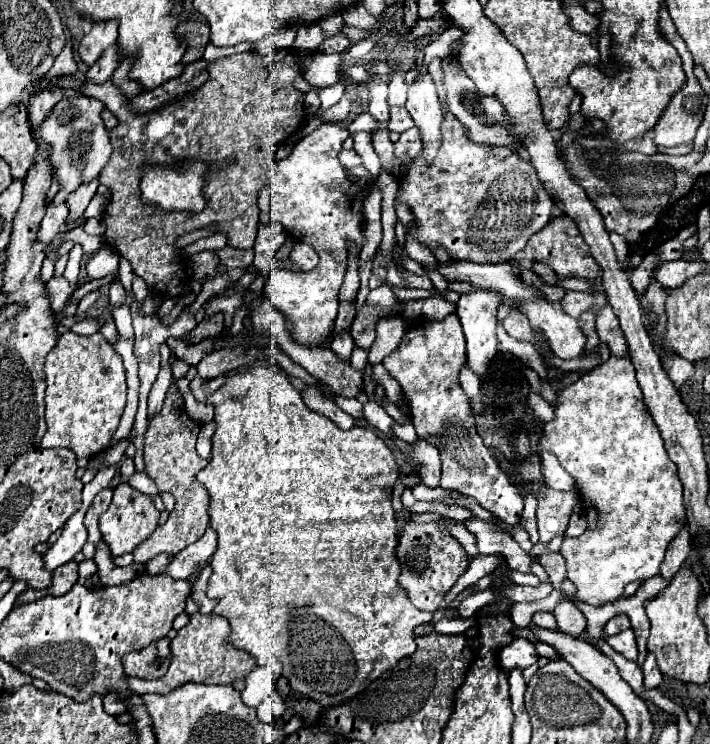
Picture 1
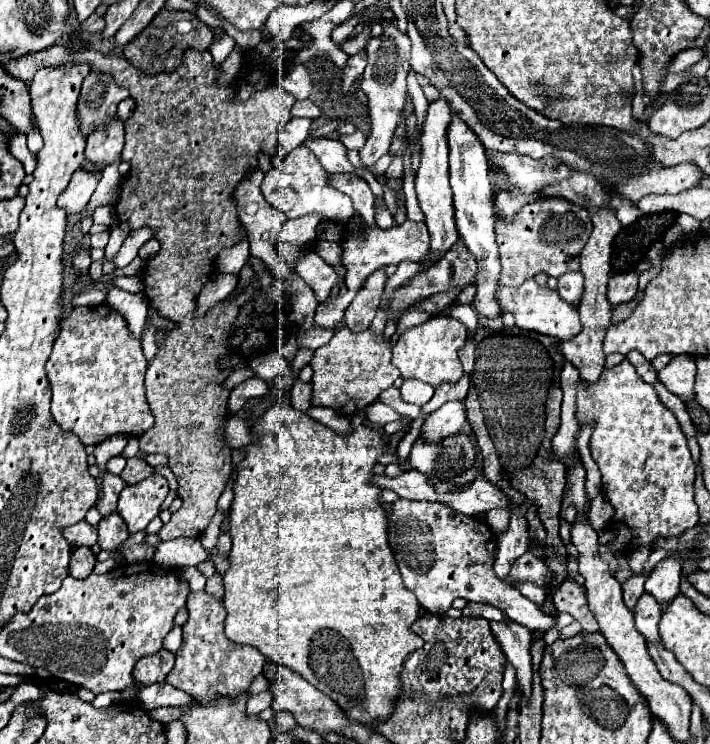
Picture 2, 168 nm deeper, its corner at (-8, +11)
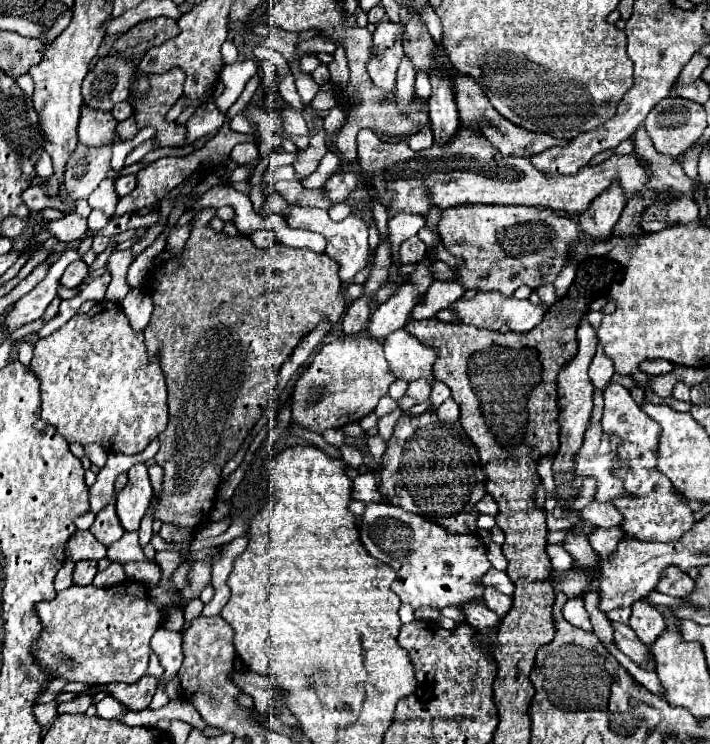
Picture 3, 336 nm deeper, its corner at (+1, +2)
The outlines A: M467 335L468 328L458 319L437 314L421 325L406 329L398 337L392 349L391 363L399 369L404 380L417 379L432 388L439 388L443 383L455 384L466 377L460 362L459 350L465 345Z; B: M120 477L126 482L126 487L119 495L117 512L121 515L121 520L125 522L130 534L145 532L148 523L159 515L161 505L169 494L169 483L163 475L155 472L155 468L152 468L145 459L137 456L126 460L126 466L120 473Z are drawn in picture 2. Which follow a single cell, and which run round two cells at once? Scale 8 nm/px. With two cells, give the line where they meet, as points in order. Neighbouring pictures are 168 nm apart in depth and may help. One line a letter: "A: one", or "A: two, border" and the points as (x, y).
A: one
B: two, border (154, 472), (137, 483), (126, 484)

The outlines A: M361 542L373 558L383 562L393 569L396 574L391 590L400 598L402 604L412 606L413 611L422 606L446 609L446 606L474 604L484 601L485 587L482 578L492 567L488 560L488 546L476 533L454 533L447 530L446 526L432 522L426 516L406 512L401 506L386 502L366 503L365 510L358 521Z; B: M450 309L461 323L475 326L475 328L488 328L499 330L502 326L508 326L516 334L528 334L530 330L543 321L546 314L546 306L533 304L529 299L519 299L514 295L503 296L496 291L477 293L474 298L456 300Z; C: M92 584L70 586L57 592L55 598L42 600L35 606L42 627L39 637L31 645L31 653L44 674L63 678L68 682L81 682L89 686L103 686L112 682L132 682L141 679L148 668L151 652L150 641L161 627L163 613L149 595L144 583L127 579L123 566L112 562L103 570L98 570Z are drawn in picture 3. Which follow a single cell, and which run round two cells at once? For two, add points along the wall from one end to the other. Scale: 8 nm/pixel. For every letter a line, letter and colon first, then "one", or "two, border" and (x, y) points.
A: one
B: one
C: two, border (126, 579), (107, 587), (99, 587), (92, 584)

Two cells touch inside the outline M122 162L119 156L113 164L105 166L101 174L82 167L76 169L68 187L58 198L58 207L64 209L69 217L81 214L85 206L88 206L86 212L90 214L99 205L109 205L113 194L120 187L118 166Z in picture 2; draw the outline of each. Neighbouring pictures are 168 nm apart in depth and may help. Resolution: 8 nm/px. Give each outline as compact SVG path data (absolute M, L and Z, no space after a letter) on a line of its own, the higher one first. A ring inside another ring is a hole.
M119 156L113 164L105 166L103 172L101 173L100 182L96 186L96 190L90 198L87 213L91 213L99 207L99 205L109 205L112 200L113 194L119 190L120 187L120 171L119 165L123 162L121 156Z
M79 167L73 173L66 190L60 194L57 202L58 207L64 209L68 217L81 214L85 210L84 207L88 206L100 179L99 172Z

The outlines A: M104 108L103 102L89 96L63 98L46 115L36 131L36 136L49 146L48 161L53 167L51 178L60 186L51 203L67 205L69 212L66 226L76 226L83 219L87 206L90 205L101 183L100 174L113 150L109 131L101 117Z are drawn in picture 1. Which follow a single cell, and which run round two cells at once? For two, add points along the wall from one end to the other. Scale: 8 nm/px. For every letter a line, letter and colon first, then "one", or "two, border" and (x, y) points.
A: two, border (98, 179), (94, 178), (82, 183), (65, 199), (65, 203)

